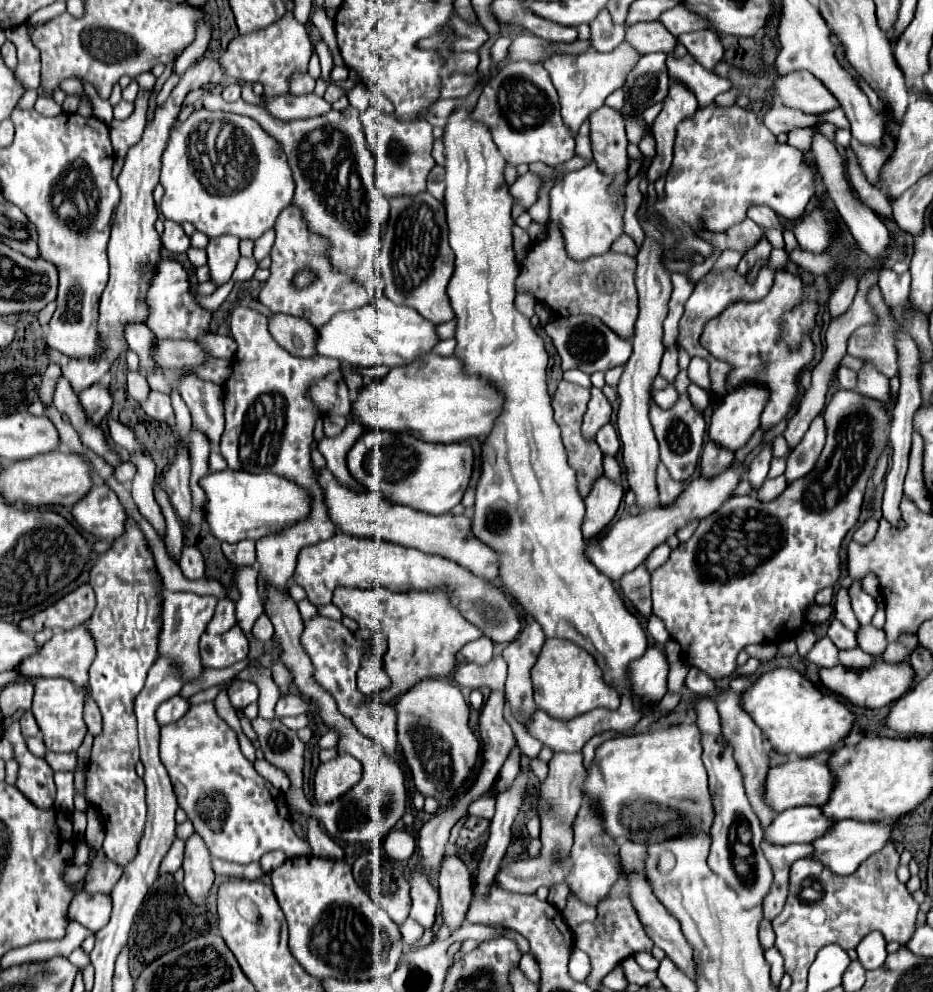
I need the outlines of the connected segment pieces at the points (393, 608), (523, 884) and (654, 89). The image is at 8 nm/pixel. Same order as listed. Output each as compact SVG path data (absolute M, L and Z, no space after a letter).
M338 586L332 596L332 604L340 608L340 612L352 620L356 620L360 626L366 626L372 632L384 632L388 638L388 652L384 656L384 670L390 676L390 688L380 690L372 696L368 696L366 704L372 702L392 702L394 696L406 692L412 684L416 684L422 678L434 678L434 676L450 676L454 666L456 666L456 656L460 648L466 642L478 640L482 632L474 628L460 612L456 612L450 606L449 597L437 596L430 590L410 590L406 594L394 594L388 592L386 588L348 588L348 586Z
M564 752L554 754L552 760L548 762L548 766L550 766L548 778L546 778L546 782L540 784L542 804L546 804L546 808L542 808L542 812L540 812L542 850L536 858L530 856L530 858L500 864L500 870L496 874L496 884L502 886L502 890L510 890L510 892L518 892L518 894L534 894L540 886L550 888L554 884L564 882L572 870L572 860L570 860L572 822L584 800L582 784L586 780L586 770L582 766L582 754L564 754Z
M646 54L640 56L636 66L626 76L624 98L630 112L642 114L648 106L662 102L670 88L670 78L666 72L666 54Z

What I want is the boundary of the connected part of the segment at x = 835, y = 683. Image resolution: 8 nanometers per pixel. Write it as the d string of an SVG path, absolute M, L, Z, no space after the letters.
M876 658L874 664L868 668L846 668L842 664L838 664L834 668L822 668L820 678L828 690L848 698L856 706L866 704L866 708L882 708L882 706L888 706L890 702L902 698L910 690L912 682L914 682L914 670L908 662L892 664L882 658Z

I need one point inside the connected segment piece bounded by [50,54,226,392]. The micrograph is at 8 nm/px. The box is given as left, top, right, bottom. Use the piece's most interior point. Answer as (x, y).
(134, 248)

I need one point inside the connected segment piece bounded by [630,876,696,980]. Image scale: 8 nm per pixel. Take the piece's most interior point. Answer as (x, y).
(661, 926)

